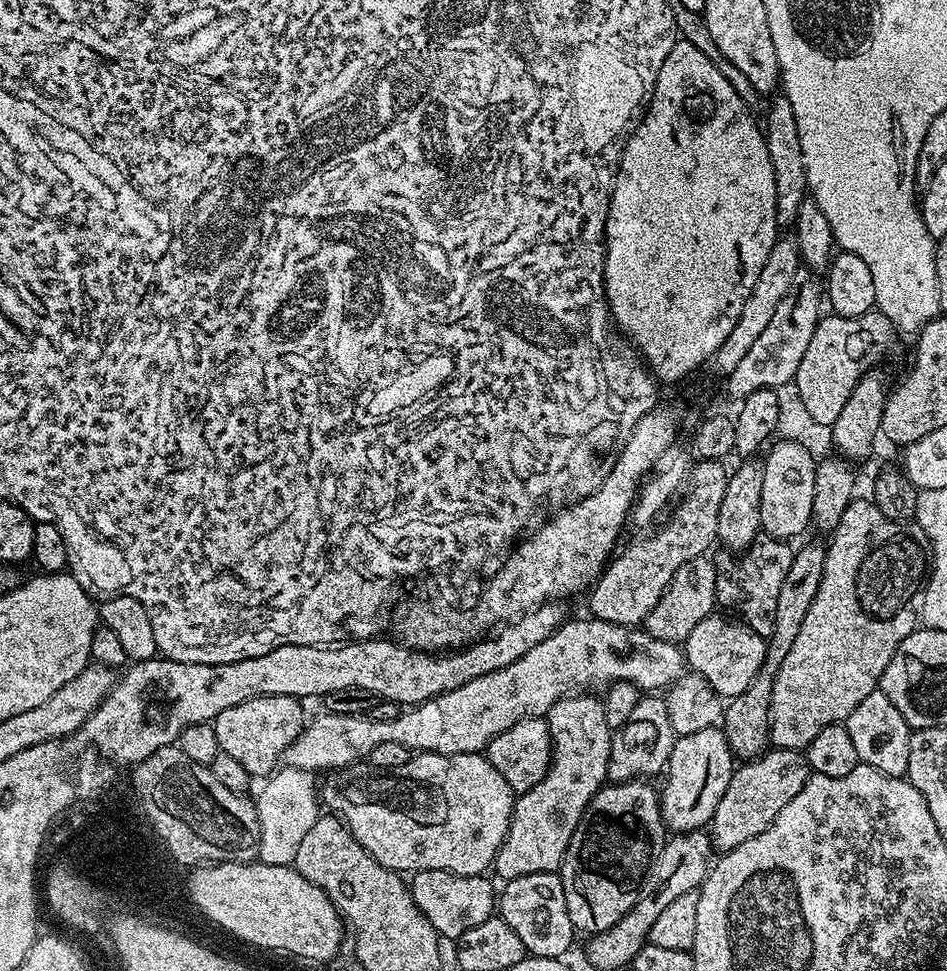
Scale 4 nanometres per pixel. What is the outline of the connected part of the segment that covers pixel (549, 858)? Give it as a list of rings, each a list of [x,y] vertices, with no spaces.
[[[567,694],[550,706],[546,719],[552,735],[552,764],[547,774],[530,790],[519,793],[512,806],[512,817],[506,838],[496,855],[494,872],[507,882],[514,878],[522,878],[522,874],[542,874],[543,872],[559,872],[564,861],[566,850],[570,846],[570,838],[582,818],[588,803],[594,794],[605,787],[608,780],[608,763],[610,762],[610,742],[613,729],[608,727],[604,702],[599,695],[580,696]]]

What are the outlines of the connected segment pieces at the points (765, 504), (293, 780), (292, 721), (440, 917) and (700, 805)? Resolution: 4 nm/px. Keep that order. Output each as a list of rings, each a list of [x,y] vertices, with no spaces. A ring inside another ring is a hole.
[[[781,438],[777,439],[767,452],[768,457],[763,457],[762,460],[764,477],[762,478],[760,526],[769,536],[775,536],[778,540],[791,541],[792,536],[800,536],[804,531],[809,531],[812,523],[818,460],[812,457],[810,451],[806,450],[800,442]]]
[[[284,766],[263,781],[264,789],[260,797],[254,800],[260,823],[259,863],[282,866],[295,861],[298,845],[302,838],[306,838],[306,830],[314,826],[317,816],[322,812],[322,808],[316,805],[316,784],[312,776],[309,769]]]
[[[259,696],[222,710],[222,714],[218,714],[214,721],[221,752],[230,754],[230,758],[244,766],[249,777],[264,778],[275,773],[284,759],[285,750],[304,731],[306,717],[300,704],[303,703],[294,696]]]
[[[421,868],[411,877],[410,887],[418,910],[426,914],[430,926],[434,926],[434,930],[445,941],[455,942],[462,934],[466,934],[466,930],[470,930],[470,926],[478,926],[478,922],[486,922],[494,915],[498,896],[494,888],[492,892],[492,884],[488,878],[484,874],[459,876],[446,870]]]
[[[719,727],[677,736],[663,777],[664,789],[661,787],[658,792],[660,817],[665,825],[676,834],[695,832],[711,825],[714,810],[718,810],[718,802],[722,802],[726,786],[730,786],[733,771],[734,757]]]

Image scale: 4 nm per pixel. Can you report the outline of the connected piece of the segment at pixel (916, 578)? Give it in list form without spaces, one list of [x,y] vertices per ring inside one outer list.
[[[854,498],[846,506],[842,518],[838,522],[836,529],[830,534],[832,541],[826,544],[826,566],[822,568],[822,582],[818,582],[818,594],[814,594],[814,602],[810,605],[810,610],[806,613],[806,618],[802,622],[802,630],[798,630],[798,638],[794,638],[794,646],[790,646],[786,653],[786,662],[778,670],[774,680],[774,690],[772,691],[772,705],[770,706],[770,720],[768,722],[768,734],[771,743],[777,748],[795,748],[797,750],[807,749],[810,742],[814,742],[814,737],[826,726],[831,724],[844,724],[848,715],[866,698],[866,694],[877,691],[880,687],[880,679],[890,666],[890,658],[894,658],[894,650],[918,627],[918,617],[920,615],[920,599],[922,596],[922,585],[930,572],[930,545],[928,536],[915,522],[901,522],[891,520],[879,509],[871,499],[860,500]]]

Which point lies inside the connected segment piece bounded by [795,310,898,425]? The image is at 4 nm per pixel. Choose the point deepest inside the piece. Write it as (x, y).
(841, 350)

